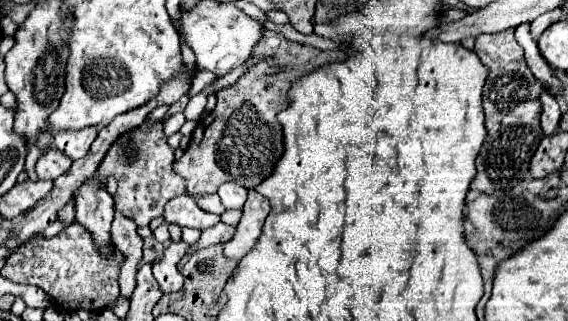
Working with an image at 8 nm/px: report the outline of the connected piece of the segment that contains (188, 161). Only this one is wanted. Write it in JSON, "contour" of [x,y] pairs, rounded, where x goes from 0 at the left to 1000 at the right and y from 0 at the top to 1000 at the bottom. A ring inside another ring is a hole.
{"contour":[[[477,93],[463,100],[463,118],[445,156],[445,181],[456,181],[460,168],[474,168],[477,187],[456,193],[428,231],[417,262],[382,287],[379,343],[347,386],[333,461],[315,498],[305,505],[305,530],[329,561],[329,604],[379,604],[382,586],[403,561],[431,586],[449,586],[474,555],[481,517],[502,474],[488,355],[509,324],[512,262],[540,237],[548,218],[579,193],[604,193],[611,181],[604,162],[565,162],[551,143],[509,131]],[[474,206],[495,206],[502,218],[495,218],[491,237],[467,237]]]}

